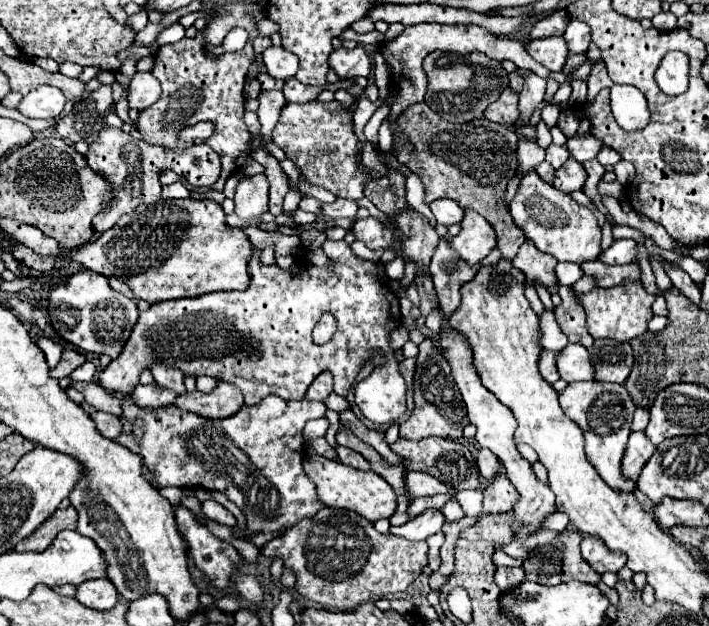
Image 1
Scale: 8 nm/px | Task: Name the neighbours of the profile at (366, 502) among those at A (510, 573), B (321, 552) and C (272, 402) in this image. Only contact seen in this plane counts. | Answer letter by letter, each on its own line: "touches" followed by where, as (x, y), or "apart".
A: apart
B: touches (349, 510)
C: touches (310, 480)

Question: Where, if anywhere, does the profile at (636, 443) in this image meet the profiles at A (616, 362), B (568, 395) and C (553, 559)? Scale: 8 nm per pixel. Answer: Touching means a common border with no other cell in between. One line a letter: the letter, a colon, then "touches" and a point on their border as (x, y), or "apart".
A: apart
B: touches (621, 461)
C: apart

